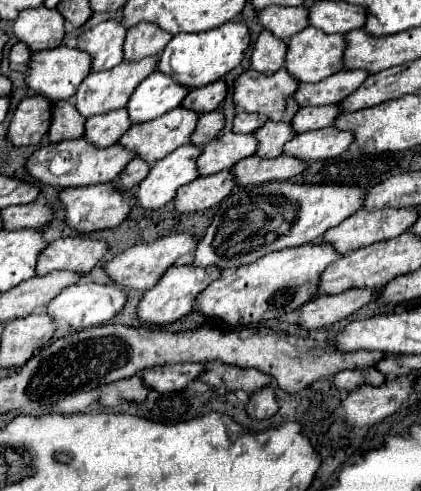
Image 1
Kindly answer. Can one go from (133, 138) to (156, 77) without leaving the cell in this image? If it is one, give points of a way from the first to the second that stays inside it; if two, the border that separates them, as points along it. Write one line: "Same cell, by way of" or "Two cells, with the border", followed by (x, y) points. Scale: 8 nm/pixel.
Two cells, with the border (131, 124), (141, 125), (156, 120), (158, 119), (158, 117), (163, 117), (166, 113), (172, 112), (172, 109), (176, 109), (176, 107), (180, 106)

